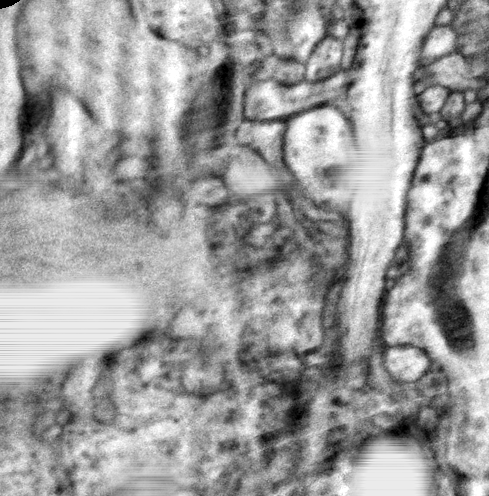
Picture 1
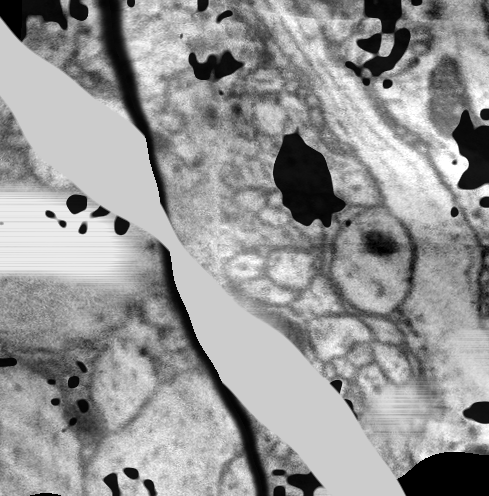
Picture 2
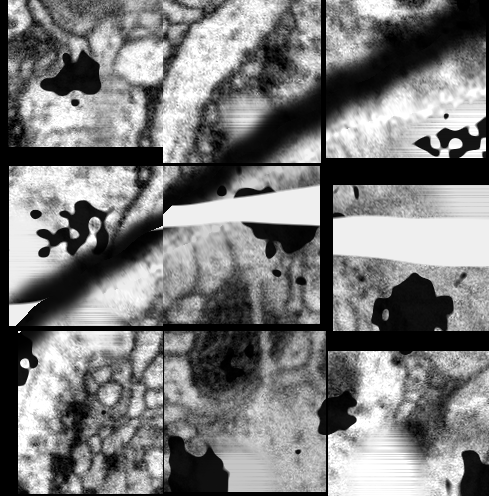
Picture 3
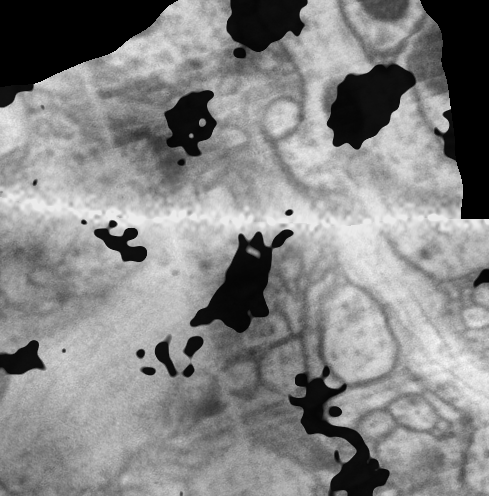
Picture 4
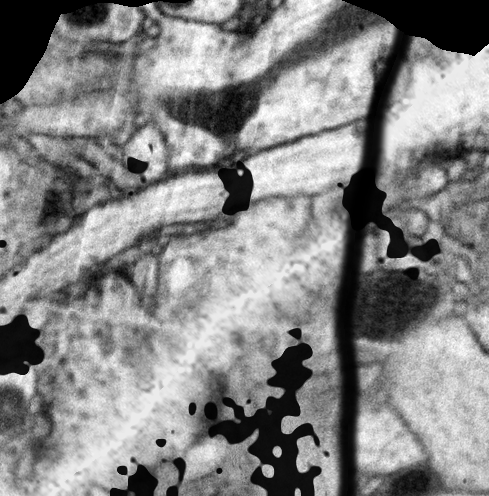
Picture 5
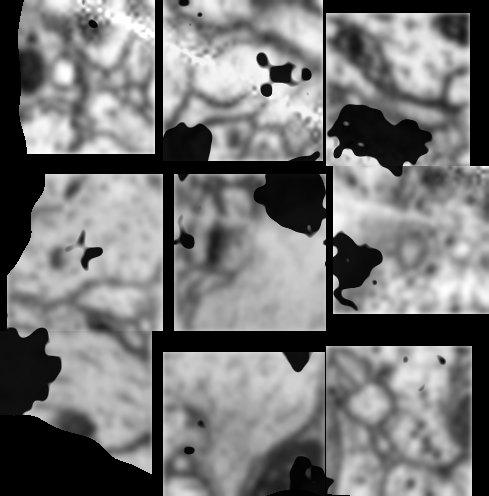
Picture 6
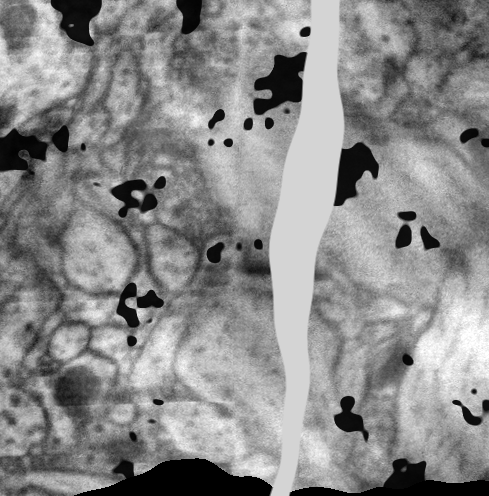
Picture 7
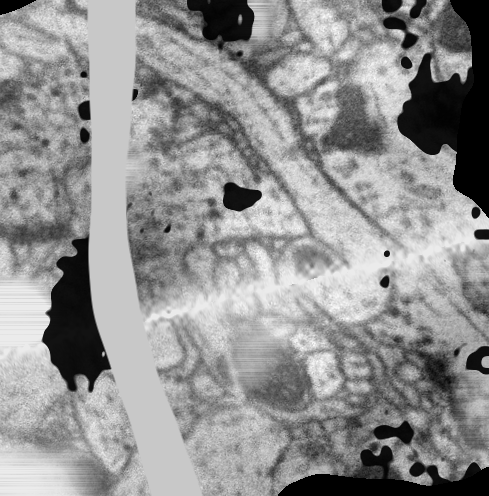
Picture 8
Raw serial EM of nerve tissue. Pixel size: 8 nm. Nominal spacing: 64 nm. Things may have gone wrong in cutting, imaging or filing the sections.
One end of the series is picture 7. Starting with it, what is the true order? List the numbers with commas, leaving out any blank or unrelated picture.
7, 6, 4, 1, 2, 5, 8, 3

